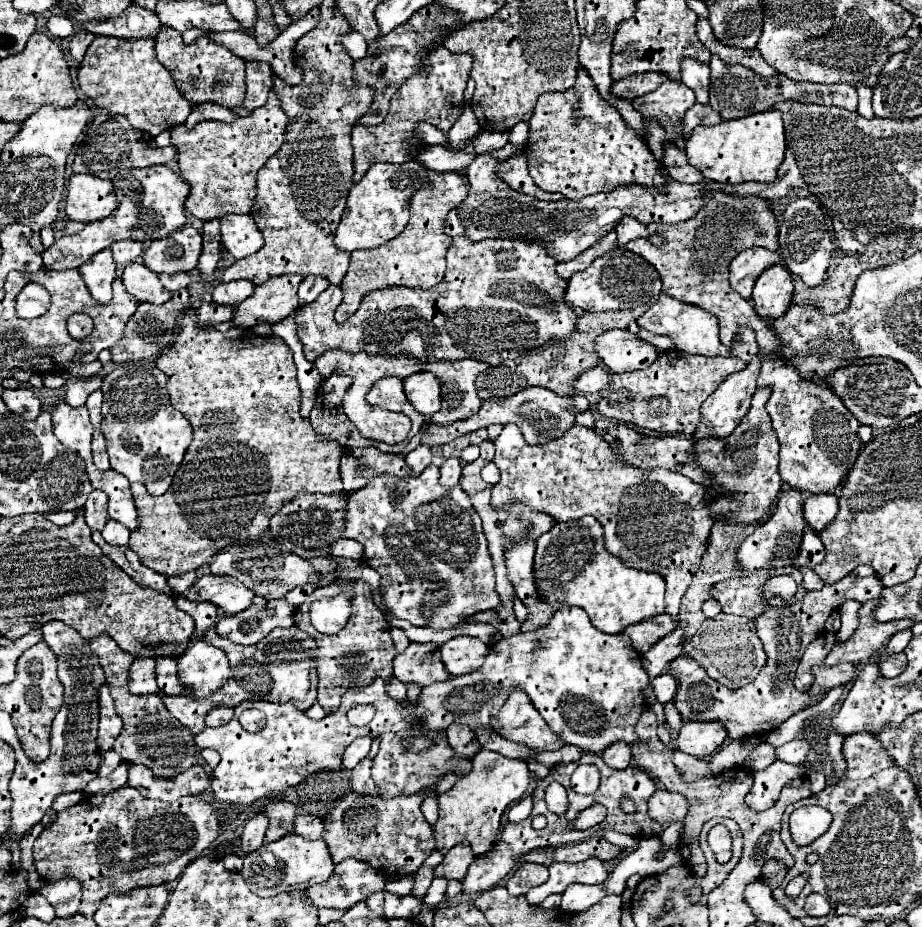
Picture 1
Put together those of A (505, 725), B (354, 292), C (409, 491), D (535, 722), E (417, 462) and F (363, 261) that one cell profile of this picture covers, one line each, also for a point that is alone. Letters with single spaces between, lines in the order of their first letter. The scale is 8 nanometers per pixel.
A D
B F
C
E

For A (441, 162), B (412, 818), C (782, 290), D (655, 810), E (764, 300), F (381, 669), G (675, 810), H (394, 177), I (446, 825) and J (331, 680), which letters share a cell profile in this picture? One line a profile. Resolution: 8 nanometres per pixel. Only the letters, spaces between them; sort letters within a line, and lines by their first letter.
A
B
C E
D G
F J
H
I

